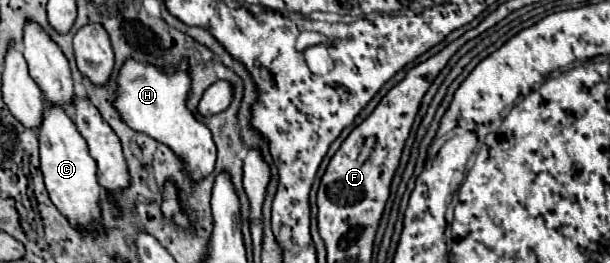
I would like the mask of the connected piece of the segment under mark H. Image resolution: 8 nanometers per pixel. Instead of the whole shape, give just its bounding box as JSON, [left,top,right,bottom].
[113,58,215,180]

